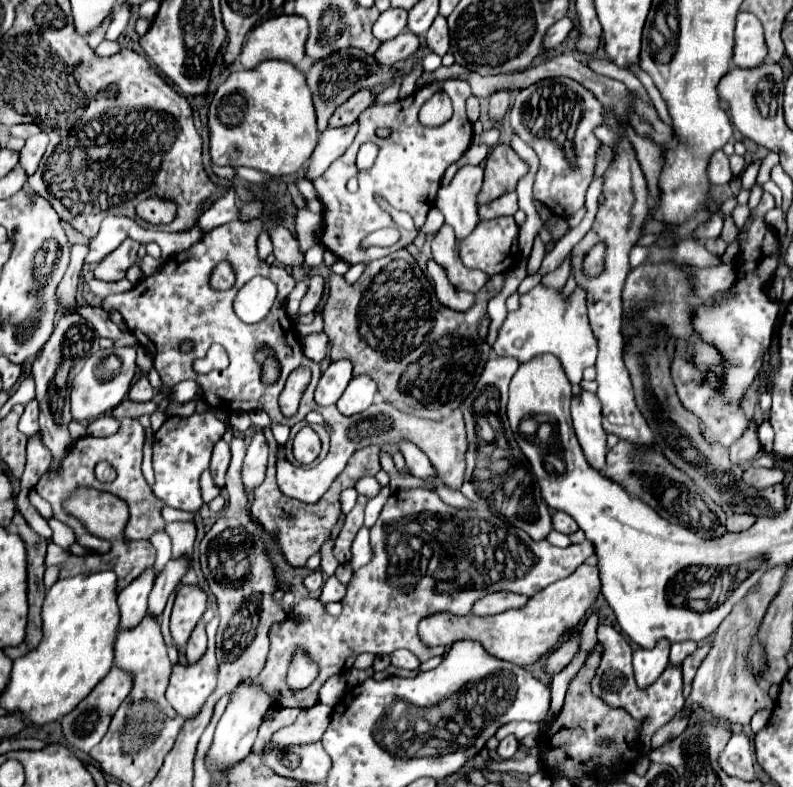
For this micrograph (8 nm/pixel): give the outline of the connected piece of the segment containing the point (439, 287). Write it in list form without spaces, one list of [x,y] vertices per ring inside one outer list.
[[[430,259],[427,262],[427,273],[434,283],[436,299],[440,299],[440,303],[442,303],[444,307],[450,307],[450,309],[454,309],[454,311],[468,311],[468,309],[474,305],[474,295],[454,289],[454,287],[450,285],[444,269],[442,269],[434,259]]]

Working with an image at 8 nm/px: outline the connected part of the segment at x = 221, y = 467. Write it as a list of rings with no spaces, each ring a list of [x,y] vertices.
[[[220,441],[216,443],[214,447],[214,453],[212,453],[212,463],[210,463],[210,473],[212,473],[212,479],[216,483],[216,487],[224,487],[224,473],[230,465],[230,445],[226,441]]]

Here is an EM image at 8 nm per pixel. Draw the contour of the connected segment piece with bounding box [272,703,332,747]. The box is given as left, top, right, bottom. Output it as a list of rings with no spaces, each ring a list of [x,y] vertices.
[[[318,703],[316,707],[310,707],[308,711],[300,711],[296,723],[280,729],[278,733],[274,733],[272,739],[278,739],[282,747],[288,747],[288,745],[304,745],[304,743],[312,743],[312,741],[318,741],[328,723],[330,723],[330,717],[332,717],[332,709],[328,711],[326,705]]]

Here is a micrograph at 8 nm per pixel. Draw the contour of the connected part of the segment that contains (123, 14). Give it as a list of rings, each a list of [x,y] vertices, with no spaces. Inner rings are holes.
[[[124,3],[120,9],[114,11],[114,17],[112,17],[112,23],[108,25],[108,33],[106,33],[106,39],[118,39],[120,33],[124,31],[128,19],[132,15],[132,9],[128,7],[128,3]]]

